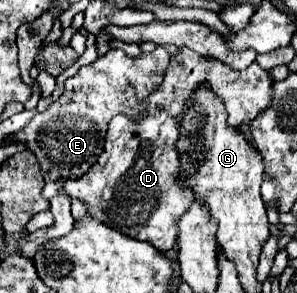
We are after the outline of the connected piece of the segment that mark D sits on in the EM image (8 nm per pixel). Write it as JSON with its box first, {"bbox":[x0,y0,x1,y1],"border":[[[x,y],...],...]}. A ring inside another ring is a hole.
{"bbox":[41,47,273,251],"border":[[[179,47],[179,51],[171,55],[171,65],[159,89],[143,101],[147,113],[139,119],[139,123],[131,117],[115,115],[109,121],[103,153],[95,165],[91,165],[83,177],[65,181],[65,185],[47,181],[41,189],[43,197],[51,199],[53,195],[65,191],[69,197],[81,199],[87,205],[89,215],[103,225],[117,229],[127,237],[147,241],[159,251],[169,251],[177,239],[179,217],[195,199],[193,187],[179,173],[179,153],[175,149],[175,141],[179,139],[179,115],[187,109],[191,95],[195,95],[203,83],[207,83],[211,91],[223,99],[229,113],[227,123],[231,123],[231,127],[249,123],[271,105],[273,79],[257,63],[251,63],[243,71],[235,71],[219,59],[203,57],[193,49]]]}

